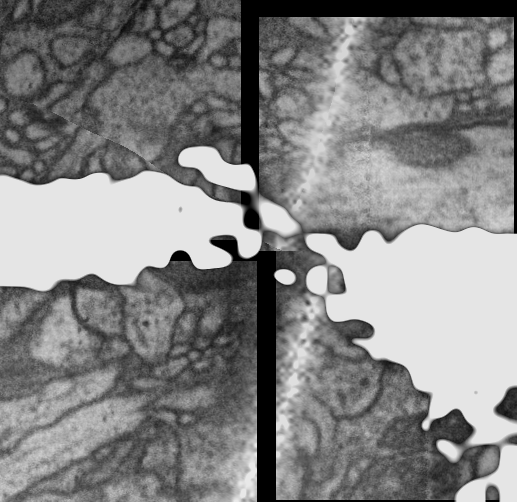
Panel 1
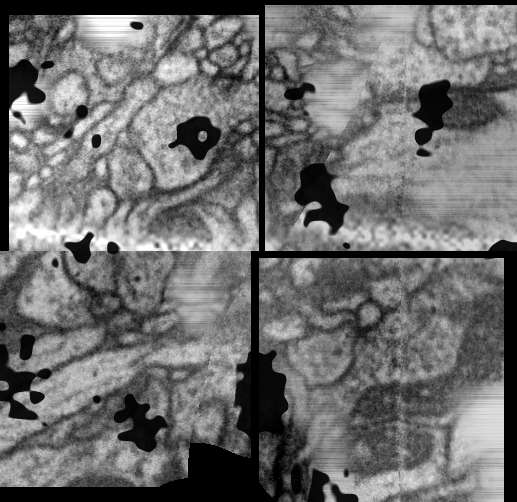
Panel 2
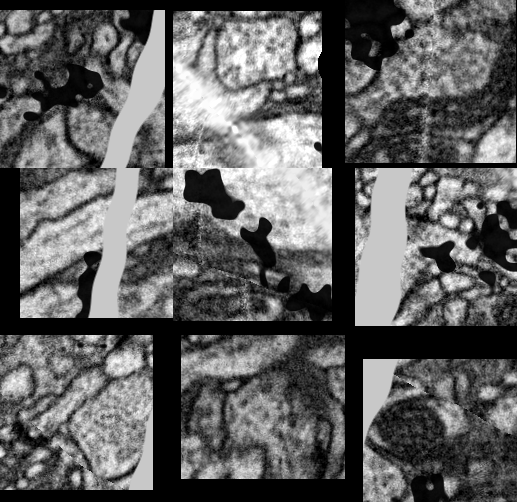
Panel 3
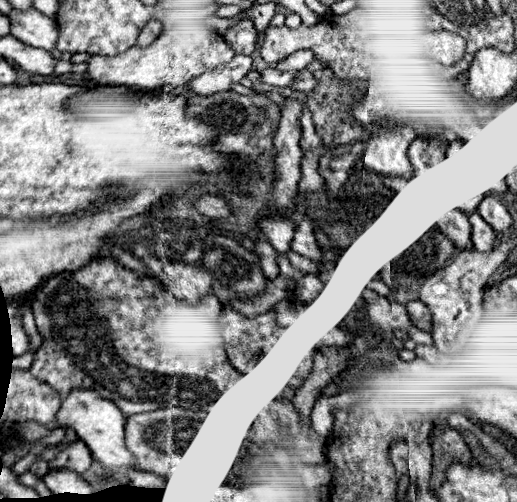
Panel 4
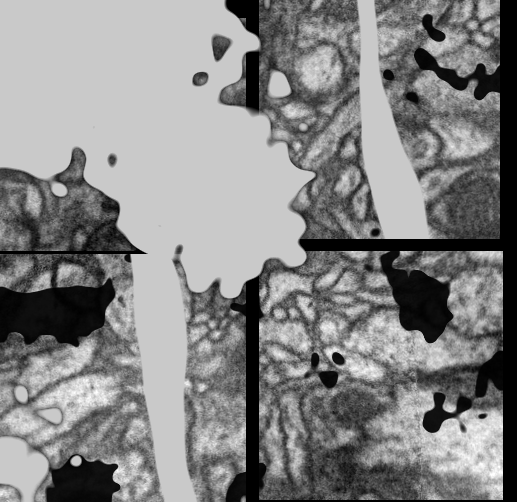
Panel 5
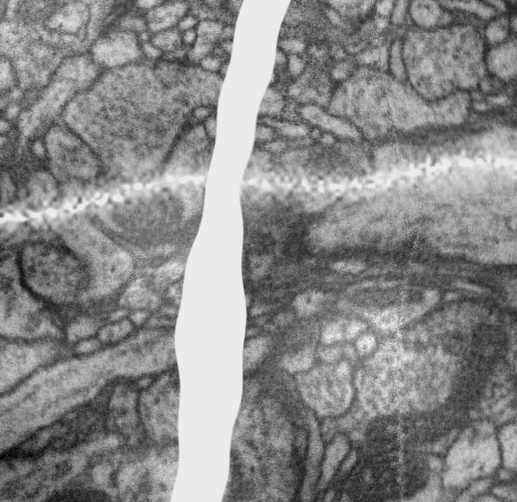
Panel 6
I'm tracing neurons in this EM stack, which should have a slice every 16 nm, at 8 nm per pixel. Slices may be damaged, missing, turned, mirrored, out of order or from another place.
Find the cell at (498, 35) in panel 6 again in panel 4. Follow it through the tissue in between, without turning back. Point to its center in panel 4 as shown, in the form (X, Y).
(44, 2)

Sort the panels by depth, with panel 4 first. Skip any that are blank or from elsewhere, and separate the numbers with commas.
4, 5, 1, 2, 3, 6

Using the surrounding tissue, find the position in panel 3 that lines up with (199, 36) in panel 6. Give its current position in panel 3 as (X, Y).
(439, 193)

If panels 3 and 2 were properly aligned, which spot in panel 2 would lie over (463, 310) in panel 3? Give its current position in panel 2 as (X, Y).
(270, 157)

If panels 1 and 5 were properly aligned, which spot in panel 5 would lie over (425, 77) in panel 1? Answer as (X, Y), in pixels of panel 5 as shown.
(471, 318)

